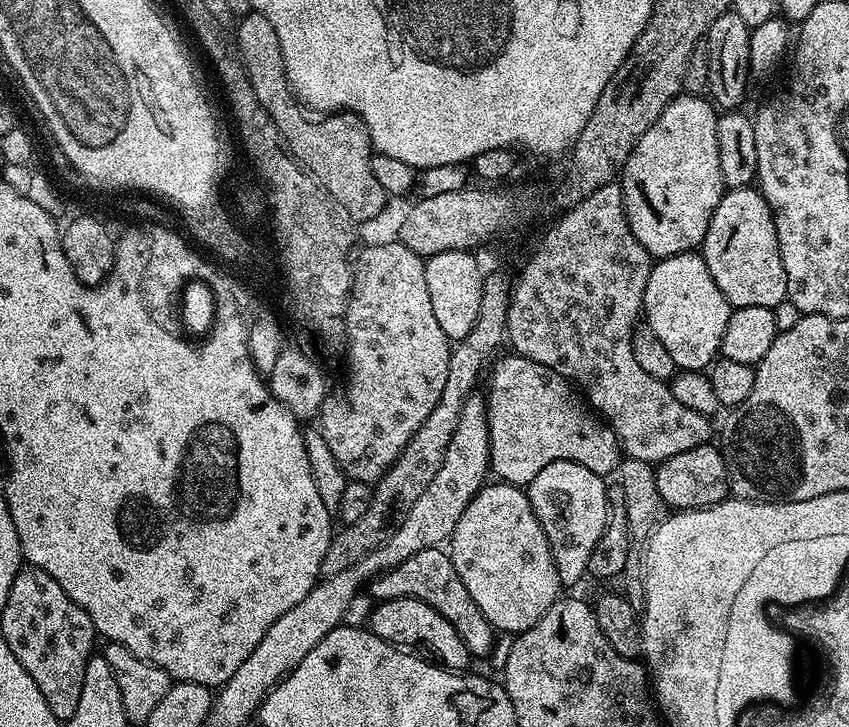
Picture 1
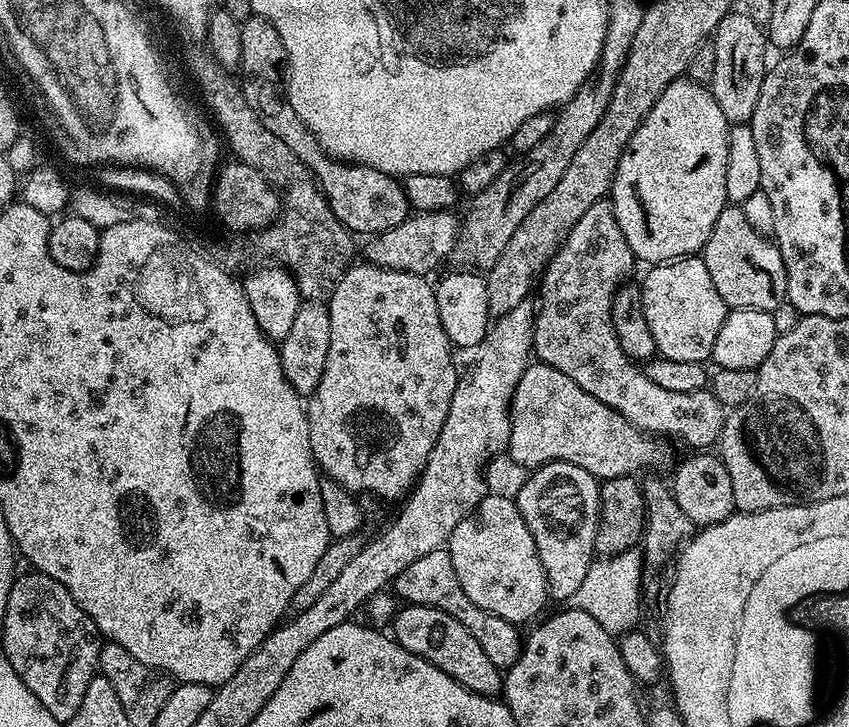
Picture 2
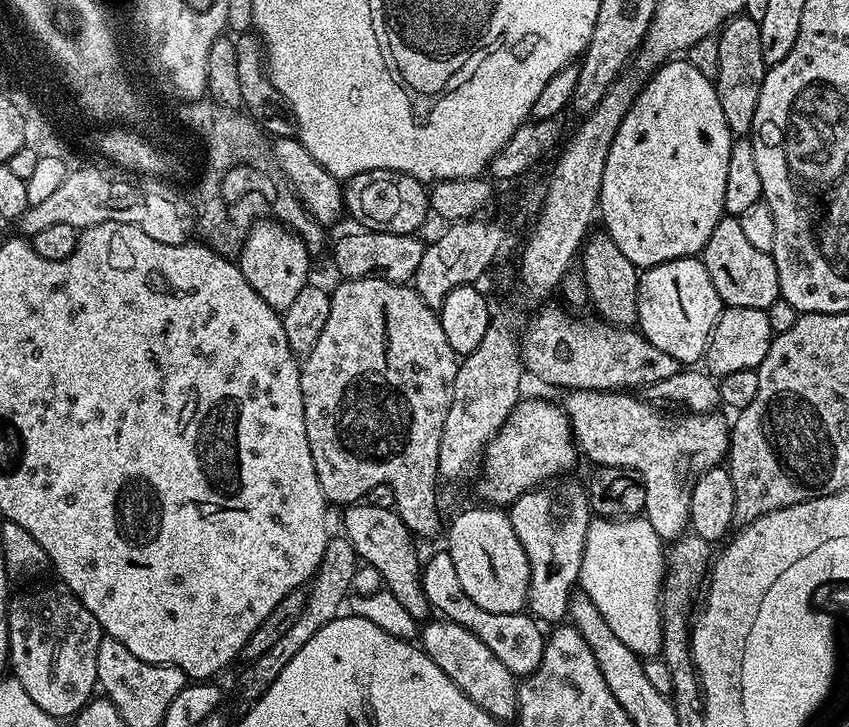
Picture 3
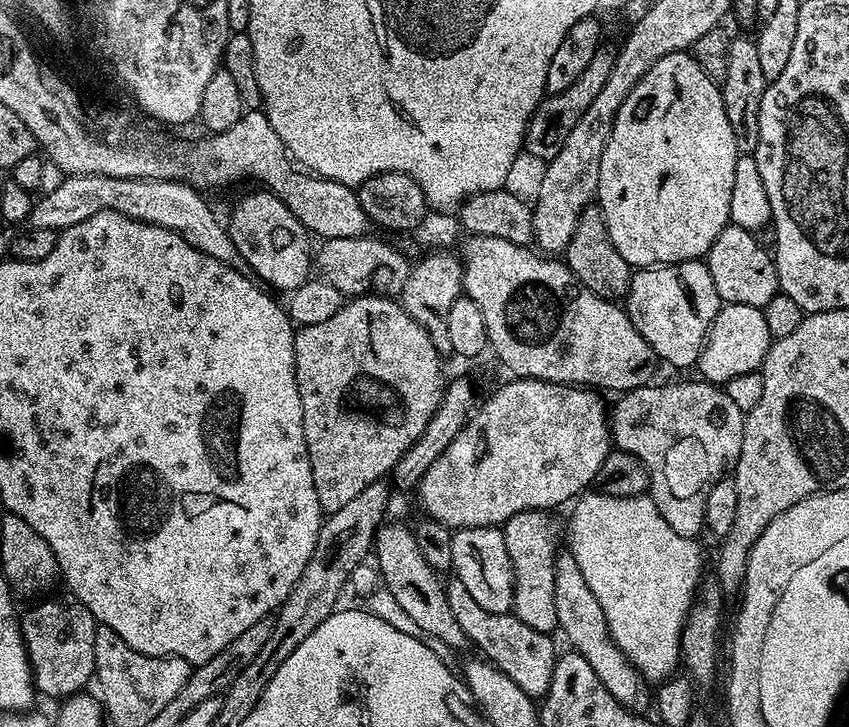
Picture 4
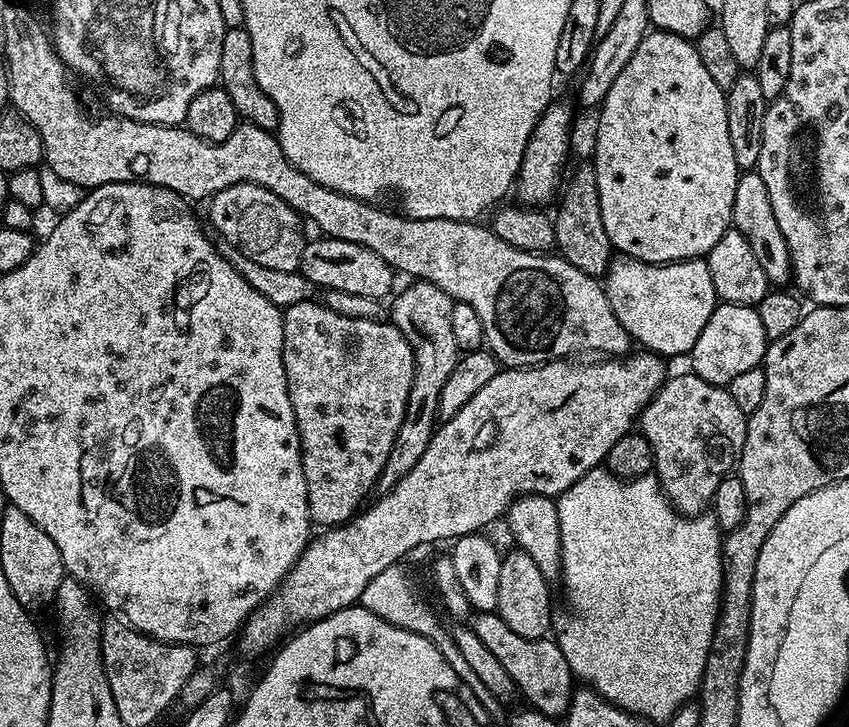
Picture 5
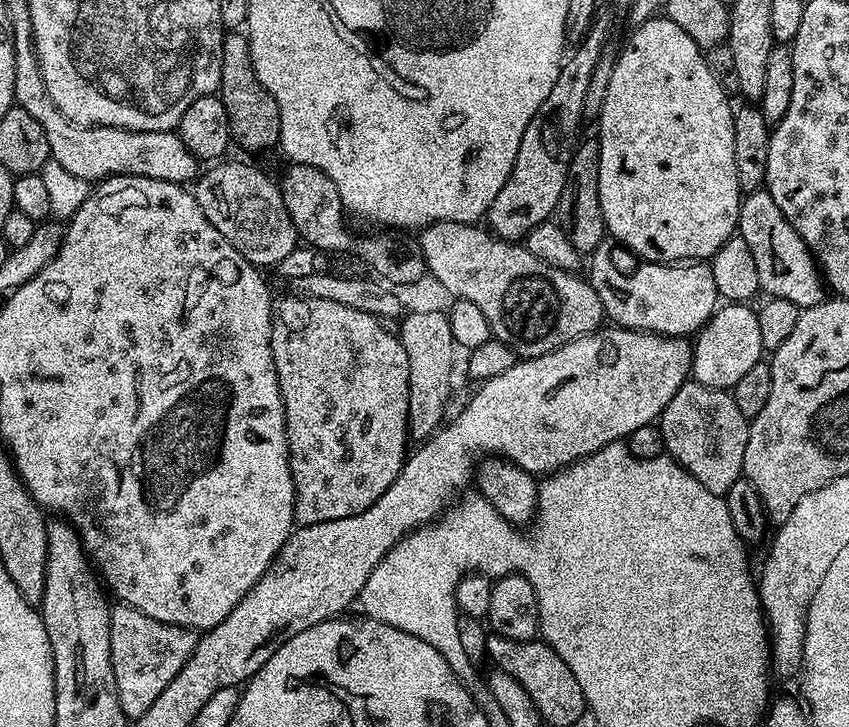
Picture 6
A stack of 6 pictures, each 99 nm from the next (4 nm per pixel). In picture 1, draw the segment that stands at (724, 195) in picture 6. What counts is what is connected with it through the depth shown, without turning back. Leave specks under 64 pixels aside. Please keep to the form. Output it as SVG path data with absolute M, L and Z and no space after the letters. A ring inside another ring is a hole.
M681 94L664 107L662 114L640 136L638 146L628 156L622 169L620 189L624 192L624 209L634 230L634 238L654 258L677 256L683 252L699 249L706 238L710 218L726 191L722 170L718 166L717 109L711 99Z

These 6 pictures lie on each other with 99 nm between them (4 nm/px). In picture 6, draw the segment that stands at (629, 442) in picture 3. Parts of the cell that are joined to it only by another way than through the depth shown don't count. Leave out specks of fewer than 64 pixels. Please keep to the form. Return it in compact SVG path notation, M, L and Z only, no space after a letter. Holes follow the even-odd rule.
M689 379L688 383L683 384L678 390L678 394L670 398L666 410L660 415L658 427L664 439L665 453L679 462L685 472L698 478L698 482L702 482L706 490L724 496L730 490L730 486L734 486L734 482L741 479L744 471L749 423L749 417L744 416L742 410L738 410L731 391L702 386L697 380Z

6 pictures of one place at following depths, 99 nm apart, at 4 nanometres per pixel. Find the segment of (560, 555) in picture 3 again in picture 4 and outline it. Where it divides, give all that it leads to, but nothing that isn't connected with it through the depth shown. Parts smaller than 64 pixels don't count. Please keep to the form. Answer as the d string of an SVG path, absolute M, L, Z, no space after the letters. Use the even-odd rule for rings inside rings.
M548 510L519 512L502 525L506 538L506 554L510 554L510 562L514 570L514 598L511 613L526 626L539 632L549 634L557 631L558 614L554 611L554 566L558 545L552 539L561 535L562 528L552 521L553 513Z

